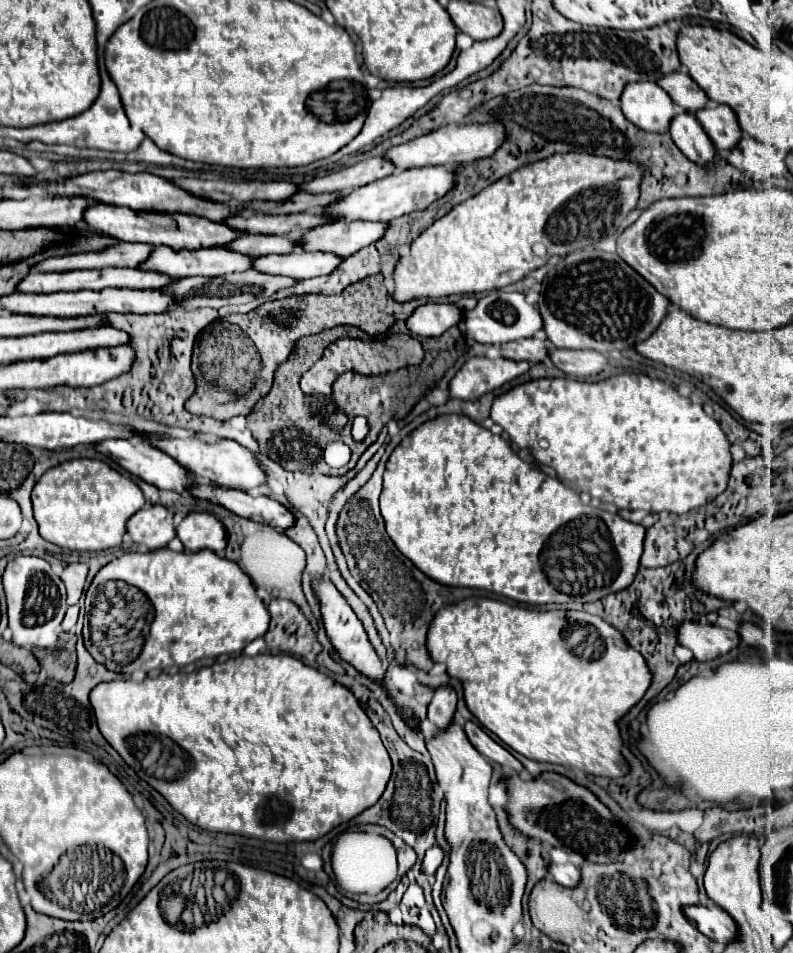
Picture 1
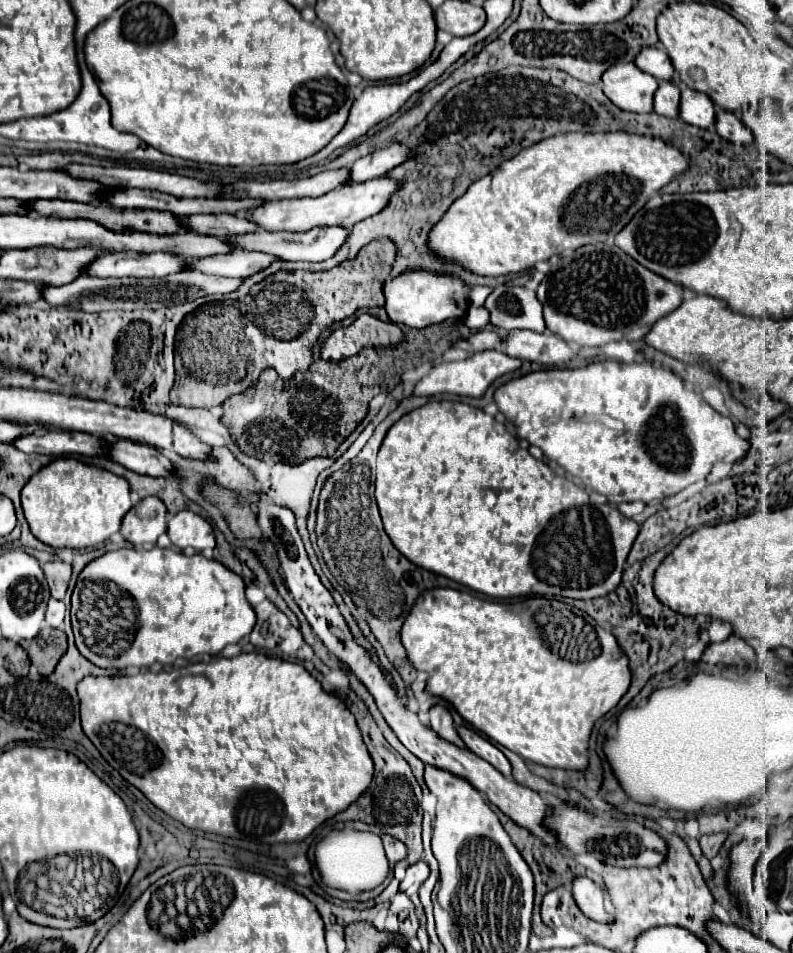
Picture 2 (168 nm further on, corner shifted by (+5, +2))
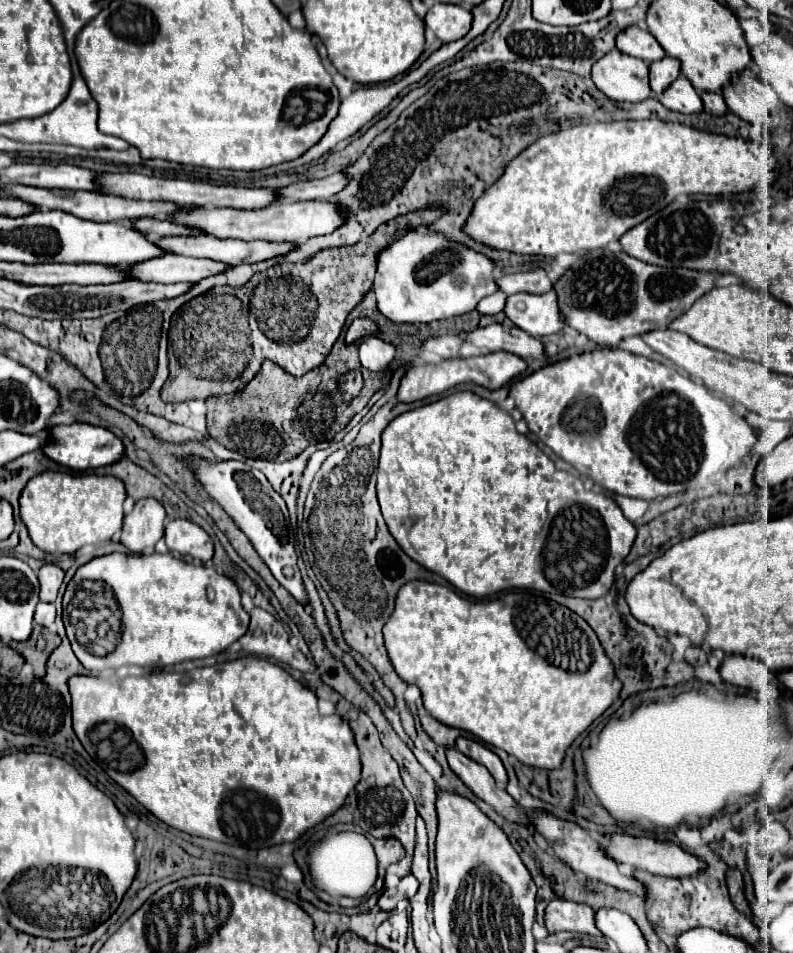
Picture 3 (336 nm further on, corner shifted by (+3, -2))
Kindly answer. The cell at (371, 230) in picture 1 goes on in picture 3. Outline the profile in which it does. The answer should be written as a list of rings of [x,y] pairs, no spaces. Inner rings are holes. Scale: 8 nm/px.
[[[163,236],[153,240],[157,248],[163,248],[165,254],[181,254],[191,258],[209,258],[225,264],[247,264],[267,260],[271,256],[279,256],[289,252],[295,244],[273,244],[273,242],[243,242],[243,240],[221,240],[215,236]]]

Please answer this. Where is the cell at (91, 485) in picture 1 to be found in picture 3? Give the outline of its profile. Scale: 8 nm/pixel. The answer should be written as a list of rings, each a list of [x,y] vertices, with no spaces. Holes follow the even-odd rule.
[[[41,472],[23,488],[21,520],[37,548],[49,554],[73,554],[85,544],[109,540],[123,524],[123,482],[115,476]]]

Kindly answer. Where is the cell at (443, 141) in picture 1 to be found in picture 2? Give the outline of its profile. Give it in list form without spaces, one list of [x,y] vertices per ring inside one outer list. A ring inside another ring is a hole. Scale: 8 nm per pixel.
[[[391,142],[389,146],[359,158],[351,166],[351,182],[365,182],[377,176],[385,176],[393,168],[401,166],[405,160],[411,160],[411,158],[413,158],[411,148],[405,148],[405,144],[401,142]]]

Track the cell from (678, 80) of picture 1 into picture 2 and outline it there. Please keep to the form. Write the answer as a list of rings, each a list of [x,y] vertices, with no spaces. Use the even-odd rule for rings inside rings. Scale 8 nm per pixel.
[[[663,46],[643,48],[635,60],[637,68],[651,74],[657,80],[675,80],[675,68]]]

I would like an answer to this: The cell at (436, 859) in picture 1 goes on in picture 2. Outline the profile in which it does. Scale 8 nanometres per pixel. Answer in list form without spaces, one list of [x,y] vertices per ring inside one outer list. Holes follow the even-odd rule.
[[[419,860],[417,864],[407,868],[407,880],[411,884],[419,886],[419,884],[423,884],[427,880],[427,876],[429,876],[429,866],[425,866],[425,860]]]

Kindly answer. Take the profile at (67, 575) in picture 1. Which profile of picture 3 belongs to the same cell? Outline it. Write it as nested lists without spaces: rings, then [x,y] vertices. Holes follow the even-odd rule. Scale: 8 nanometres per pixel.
[[[55,564],[41,566],[41,570],[37,572],[37,578],[39,578],[39,600],[41,602],[55,602],[59,586],[63,582],[63,576],[65,576],[65,572],[59,566],[55,566]]]

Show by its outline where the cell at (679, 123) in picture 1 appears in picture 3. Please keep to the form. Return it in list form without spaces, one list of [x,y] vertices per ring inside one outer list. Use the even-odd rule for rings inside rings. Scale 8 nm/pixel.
[[[663,56],[663,60],[655,60],[655,64],[649,66],[649,78],[651,78],[651,90],[663,92],[673,80],[679,76],[679,60],[671,56]]]

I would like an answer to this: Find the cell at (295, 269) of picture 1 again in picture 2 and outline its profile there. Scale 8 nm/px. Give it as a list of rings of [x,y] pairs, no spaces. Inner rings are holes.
[[[235,250],[231,254],[217,254],[209,258],[201,258],[197,262],[189,262],[189,270],[199,270],[203,274],[219,274],[231,278],[249,278],[277,262],[277,256],[265,256],[265,252],[241,252]]]

